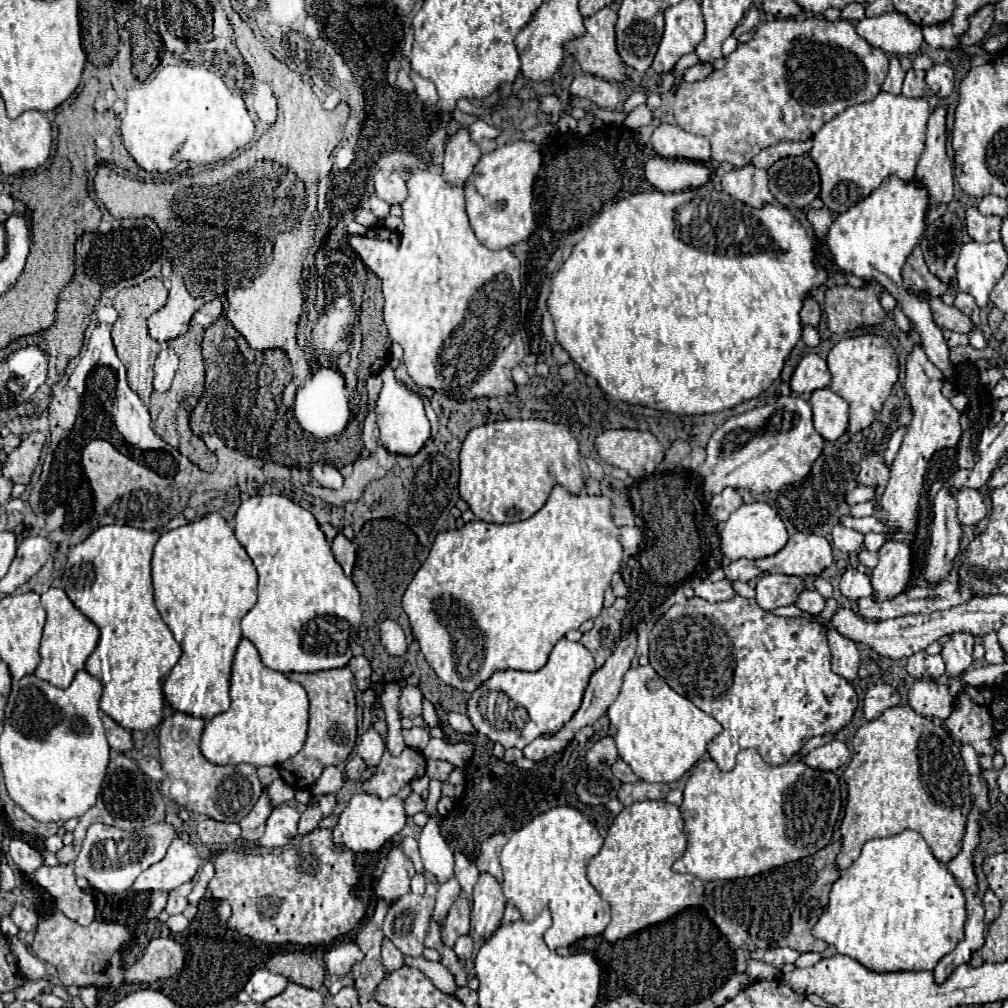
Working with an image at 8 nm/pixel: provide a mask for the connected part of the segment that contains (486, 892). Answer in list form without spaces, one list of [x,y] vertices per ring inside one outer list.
[[[481,873],[473,889],[473,923],[481,937],[491,937],[503,919],[507,899],[503,897],[501,883],[487,873]]]

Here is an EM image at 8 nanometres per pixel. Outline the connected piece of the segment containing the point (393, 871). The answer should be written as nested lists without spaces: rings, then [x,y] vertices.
[[[399,847],[391,849],[387,857],[387,865],[375,887],[377,897],[385,899],[387,903],[397,901],[401,895],[409,893],[409,881],[413,875],[415,875],[415,869],[411,861],[403,855],[403,851]]]

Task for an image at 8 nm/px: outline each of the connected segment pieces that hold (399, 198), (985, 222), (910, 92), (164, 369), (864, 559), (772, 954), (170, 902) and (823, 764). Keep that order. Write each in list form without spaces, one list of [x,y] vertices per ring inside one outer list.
[[[377,173],[375,175],[375,193],[379,199],[387,201],[389,205],[401,205],[407,197],[407,187],[405,187],[403,175],[399,175],[399,173],[391,173],[391,175]]]
[[[969,207],[965,213],[967,221],[967,233],[973,241],[979,243],[989,243],[989,241],[999,241],[999,227],[1001,227],[1001,217],[987,217],[981,215],[977,207]]]
[[[909,69],[903,81],[905,97],[923,97],[926,92],[925,71]]]
[[[159,355],[154,364],[153,388],[156,391],[167,391],[177,373],[177,355]]]
[[[863,549],[863,551],[859,553],[859,563],[865,565],[865,567],[869,567],[869,569],[875,569],[877,563],[879,563],[879,555],[877,555],[875,551],[867,551],[867,549]]]
[[[783,947],[783,949],[771,949],[771,951],[755,951],[751,957],[759,959],[759,961],[767,961],[773,967],[781,969],[785,963],[795,963],[797,957],[799,957],[799,953],[795,949]]]
[[[169,895],[169,899],[167,899],[167,909],[165,909],[165,911],[167,911],[169,915],[177,915],[177,913],[183,913],[185,905],[187,905],[187,899],[185,899],[185,897]]]
[[[833,739],[823,747],[813,749],[811,753],[805,755],[803,759],[809,767],[813,769],[823,769],[823,771],[837,771],[841,765],[849,763],[849,749],[845,743]]]

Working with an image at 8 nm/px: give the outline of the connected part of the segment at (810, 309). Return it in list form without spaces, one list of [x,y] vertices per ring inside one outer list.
[[[807,297],[805,305],[801,309],[801,323],[811,325],[811,327],[817,329],[819,321],[821,321],[821,309],[819,309],[819,305],[817,305],[817,301],[813,297]]]

